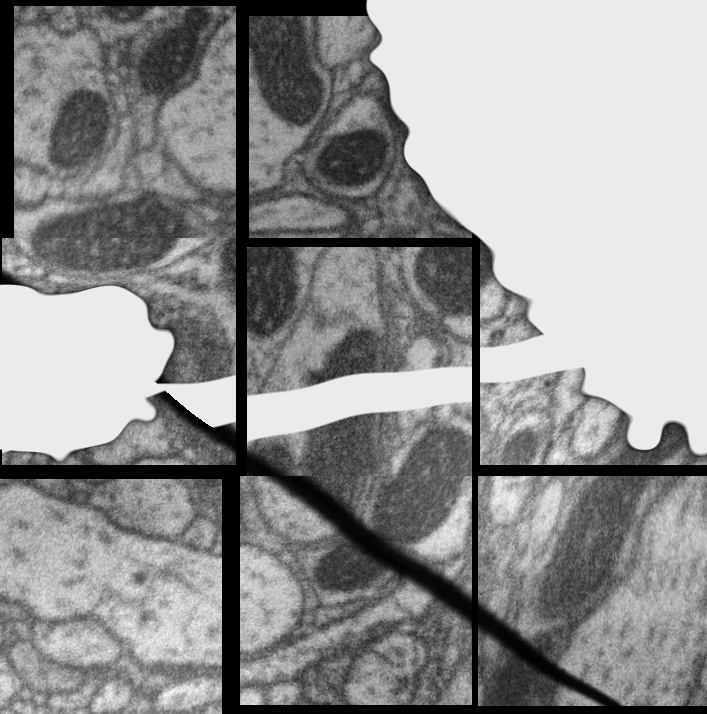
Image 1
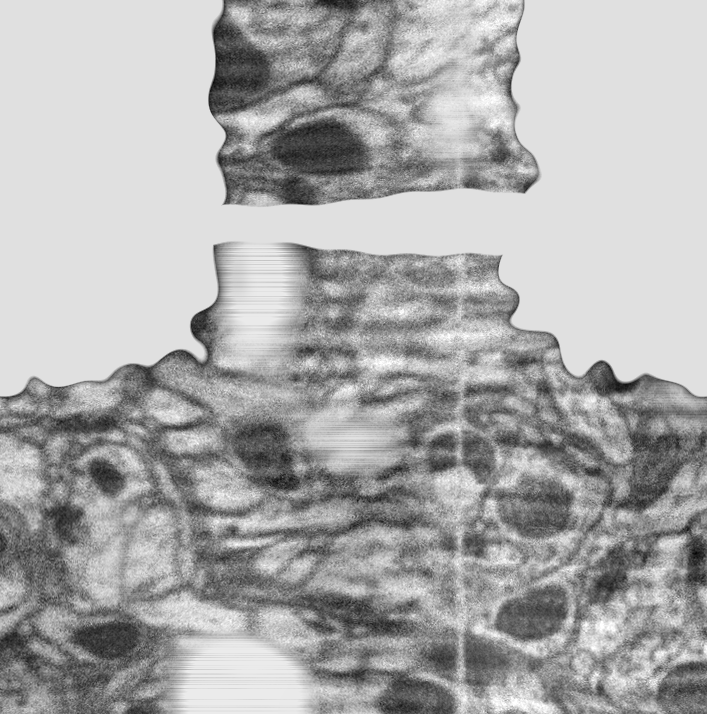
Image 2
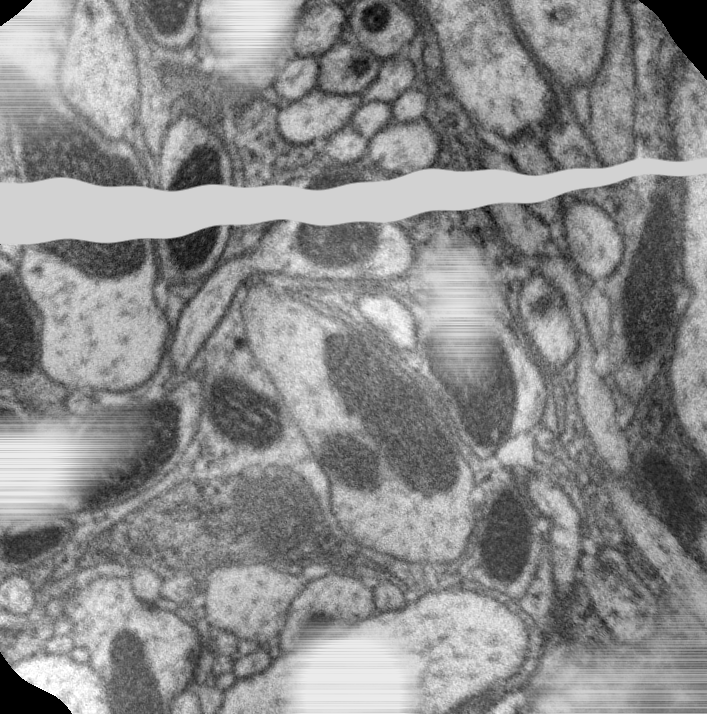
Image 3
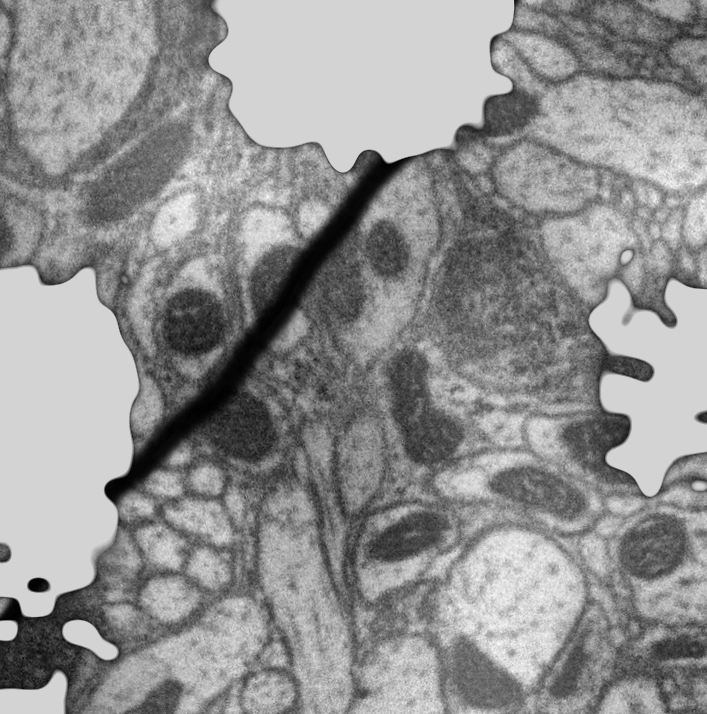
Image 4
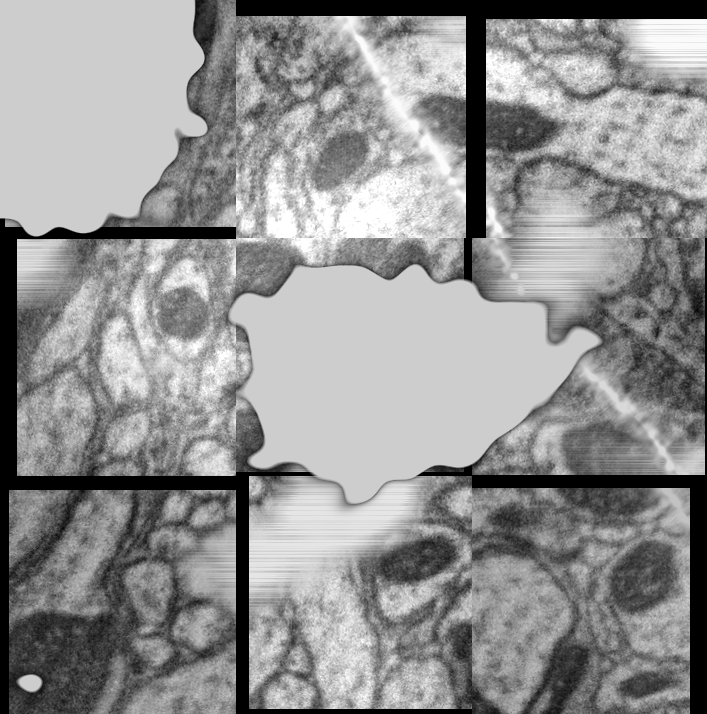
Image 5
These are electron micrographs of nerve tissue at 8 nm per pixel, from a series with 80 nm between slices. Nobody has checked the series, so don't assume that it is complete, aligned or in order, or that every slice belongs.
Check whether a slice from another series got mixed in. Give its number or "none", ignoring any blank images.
2

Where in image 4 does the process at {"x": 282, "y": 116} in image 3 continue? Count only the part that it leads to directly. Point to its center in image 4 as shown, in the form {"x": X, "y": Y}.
{"x": 205, "y": 521}

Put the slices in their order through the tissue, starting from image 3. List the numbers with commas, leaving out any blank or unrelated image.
3, 1, 5, 4

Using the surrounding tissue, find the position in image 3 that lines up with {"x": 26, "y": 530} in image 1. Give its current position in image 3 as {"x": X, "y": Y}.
{"x": 259, "y": 705}

